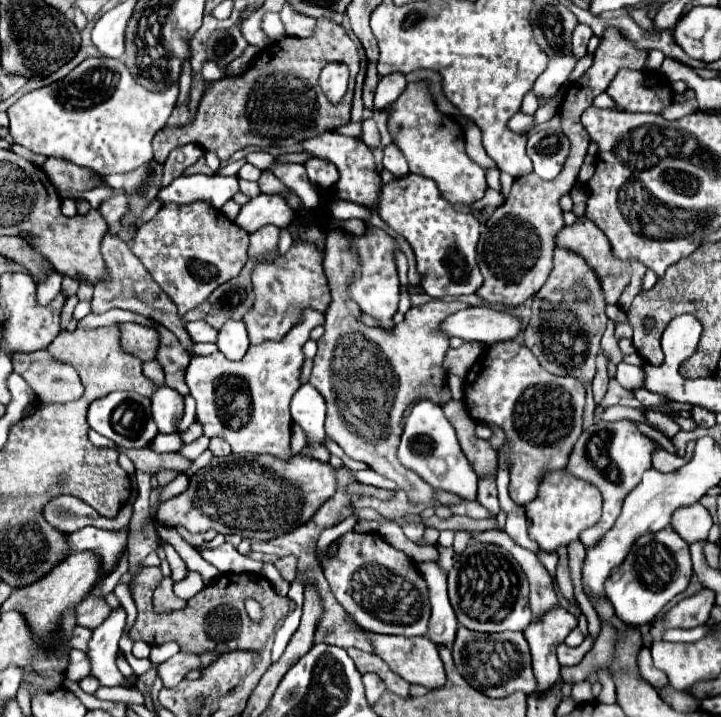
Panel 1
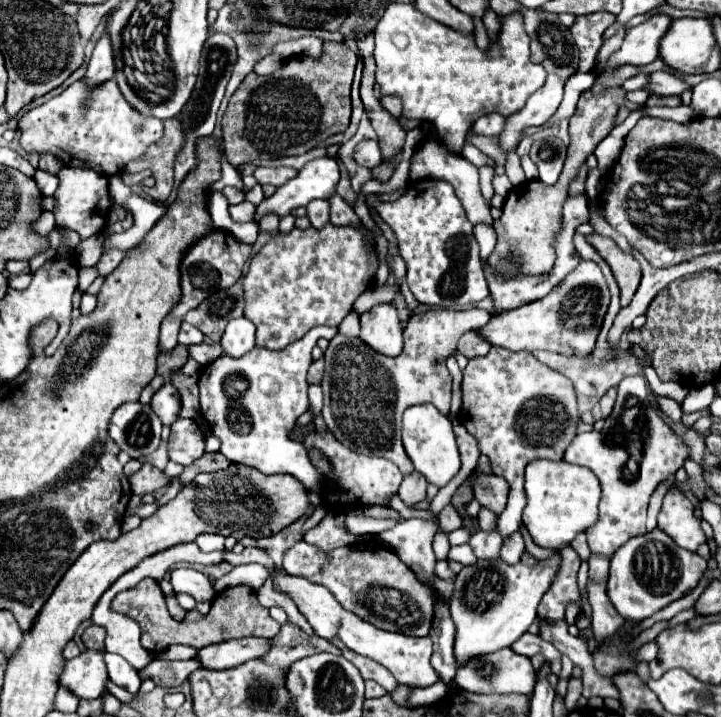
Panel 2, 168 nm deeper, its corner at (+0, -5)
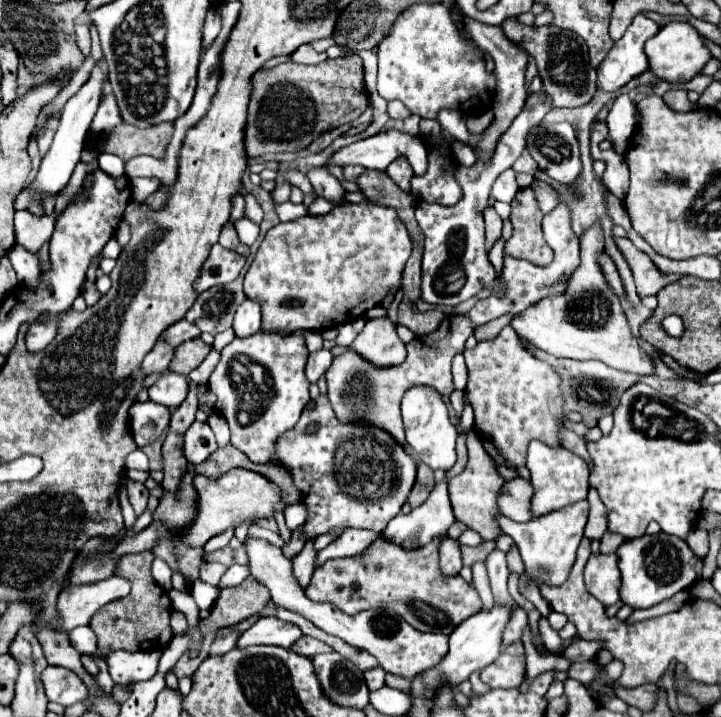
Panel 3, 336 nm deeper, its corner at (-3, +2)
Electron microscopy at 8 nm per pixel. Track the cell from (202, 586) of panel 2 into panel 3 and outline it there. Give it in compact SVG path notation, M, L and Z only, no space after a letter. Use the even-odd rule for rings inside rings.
M197 580L193 584L193 590L191 590L191 596L195 598L199 610L211 610L215 600L217 600L217 594L219 594L219 588L215 588L211 584L205 584L201 580Z

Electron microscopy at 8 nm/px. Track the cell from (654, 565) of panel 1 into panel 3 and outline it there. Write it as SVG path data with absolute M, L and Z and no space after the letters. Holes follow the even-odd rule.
M665 532L627 540L617 548L617 556L621 570L621 600L633 608L651 608L673 594L687 590L701 578L703 560L689 550L685 540Z

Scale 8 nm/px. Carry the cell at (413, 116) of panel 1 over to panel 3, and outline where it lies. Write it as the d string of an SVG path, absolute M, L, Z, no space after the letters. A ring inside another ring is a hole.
M497 240L497 244L493 246L493 250L489 254L489 260L491 260L493 268L495 268L495 276L499 278L499 272L503 270L503 240Z

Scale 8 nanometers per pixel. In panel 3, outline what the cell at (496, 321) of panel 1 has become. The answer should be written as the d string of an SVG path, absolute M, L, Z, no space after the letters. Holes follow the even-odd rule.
M595 222L581 236L581 266L575 270L569 288L561 296L551 296L539 304L527 308L521 316L515 316L513 330L529 340L531 346L541 348L557 358L571 360L601 360L607 366L639 376L653 376L653 358L639 346L637 336L631 332L619 298L607 288L603 272L597 264L597 256L603 250L603 228Z

